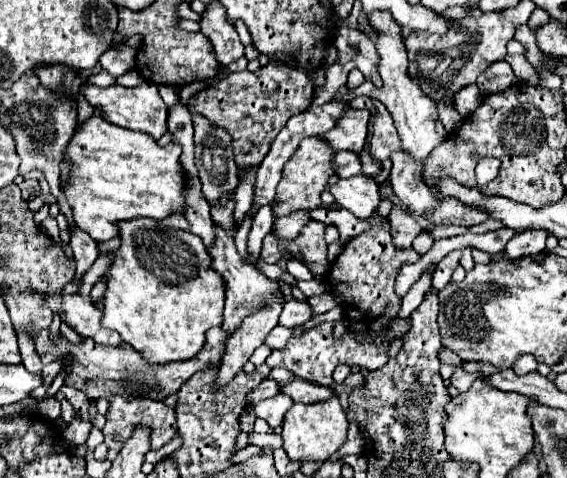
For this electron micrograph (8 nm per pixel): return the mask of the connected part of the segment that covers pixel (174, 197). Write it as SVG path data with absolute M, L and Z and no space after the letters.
M99 114L79 124L61 162L61 190L73 210L77 228L93 240L105 242L117 236L115 222L119 220L139 216L163 220L169 214L181 214L185 176L179 154L181 146L171 142L161 148L149 134L109 124Z

